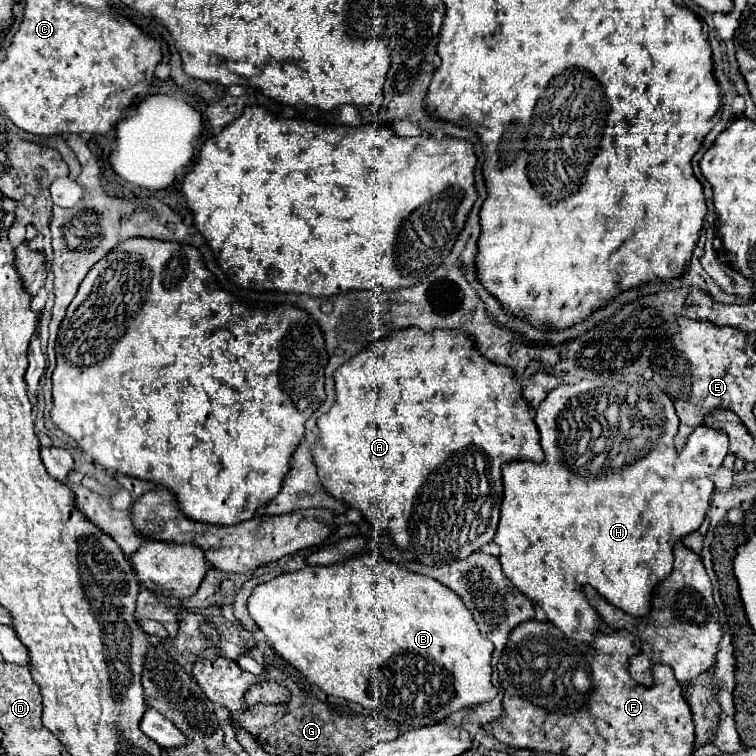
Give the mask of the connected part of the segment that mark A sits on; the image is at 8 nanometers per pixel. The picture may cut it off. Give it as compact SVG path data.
M409 326L403 330L389 332L375 346L359 352L335 372L335 394L337 394L337 400L333 408L317 420L317 426L323 438L319 438L319 442L313 446L313 456L315 456L321 484L331 496L345 500L349 506L359 508L364 520L375 530L387 530L395 538L397 546L401 546L409 558L427 566L467 558L471 552L479 550L483 544L493 540L497 522L499 522L499 506L503 500L503 480L501 480L503 462L509 462L509 460L543 462L539 430L533 420L531 406L523 398L521 386L515 380L515 372L509 366L499 366L497 362L487 360L477 350L477 342L473 342L473 338L469 334L463 334L461 330L425 332L417 326Z

